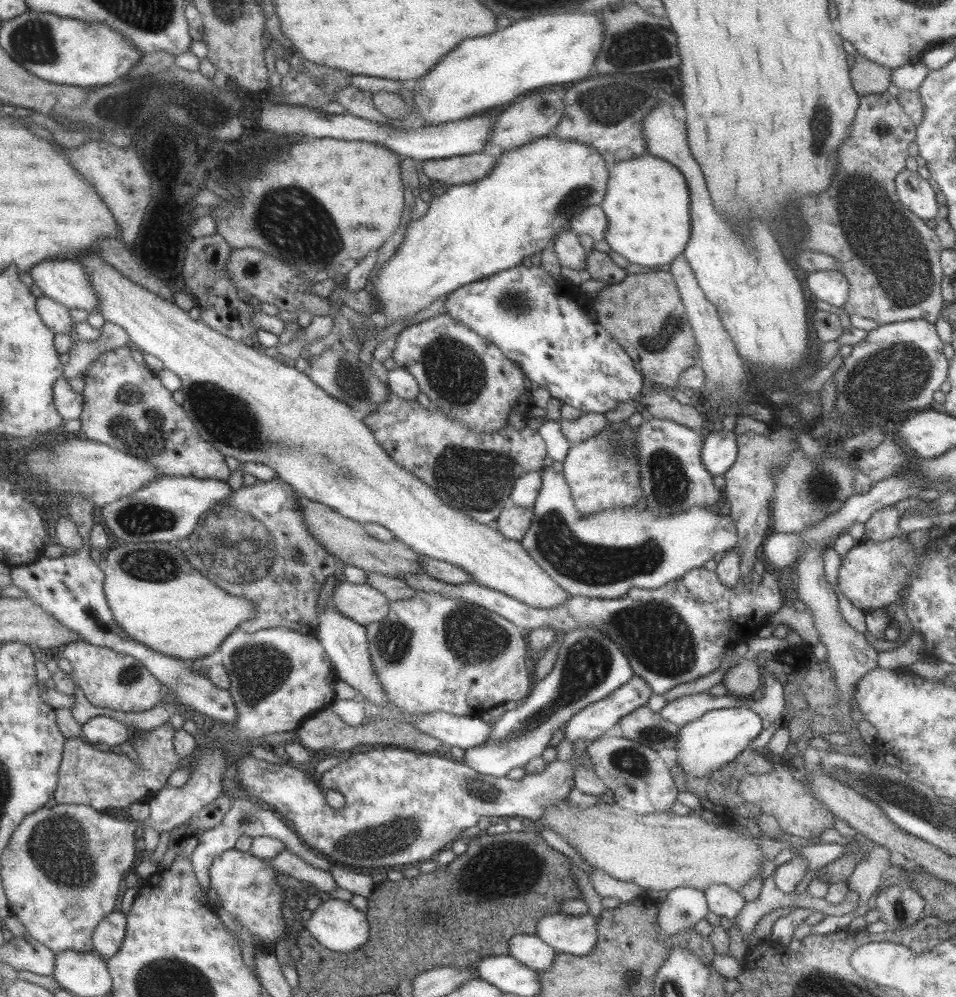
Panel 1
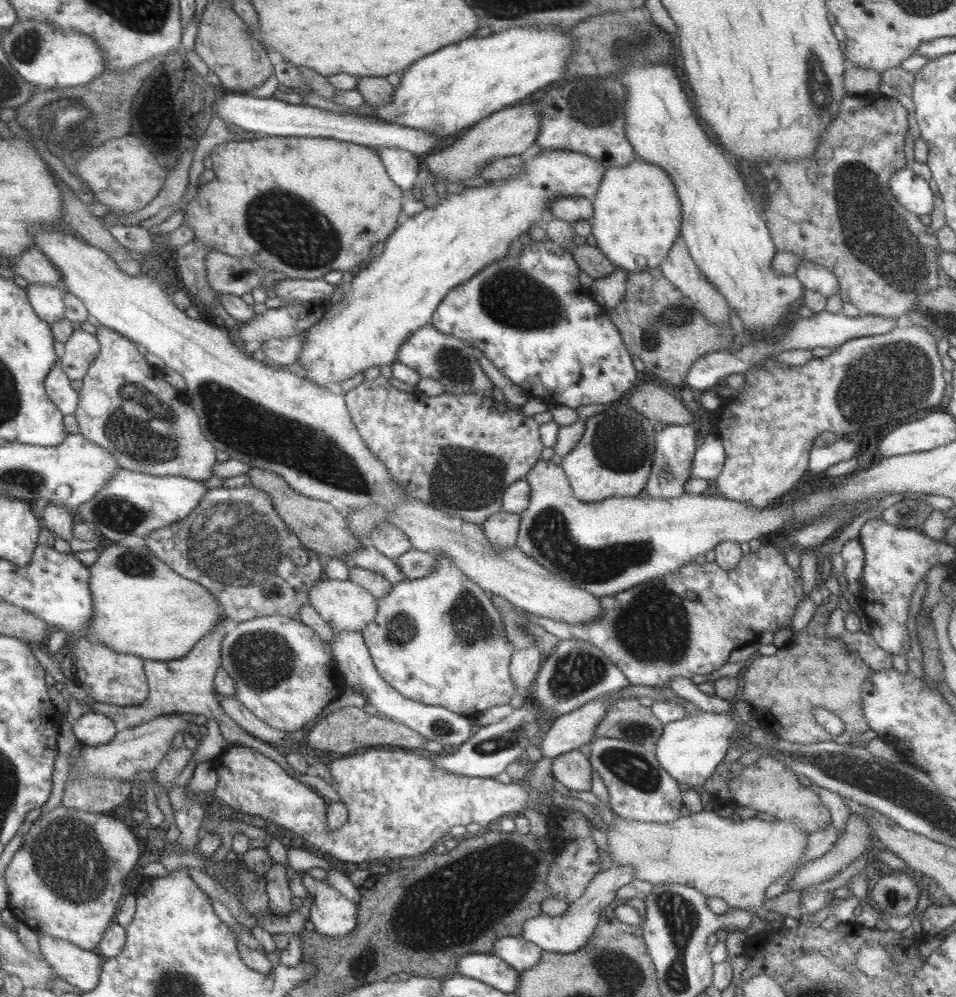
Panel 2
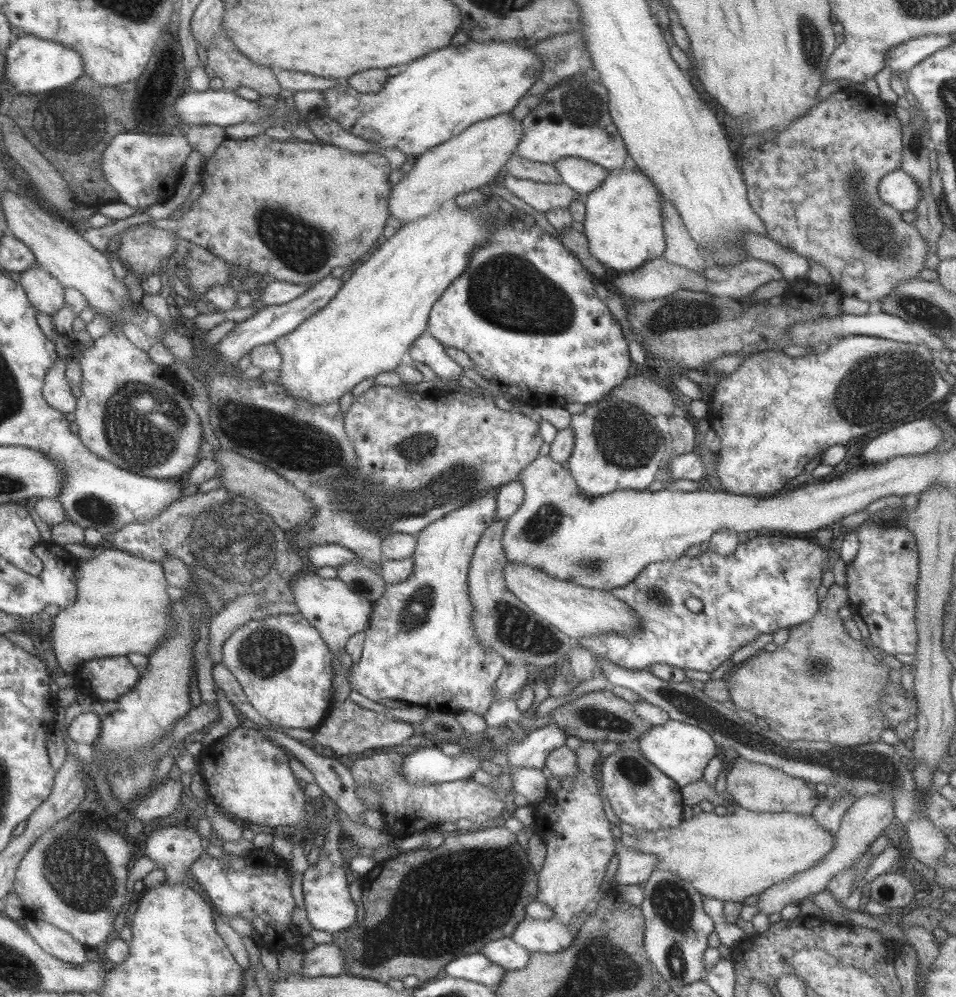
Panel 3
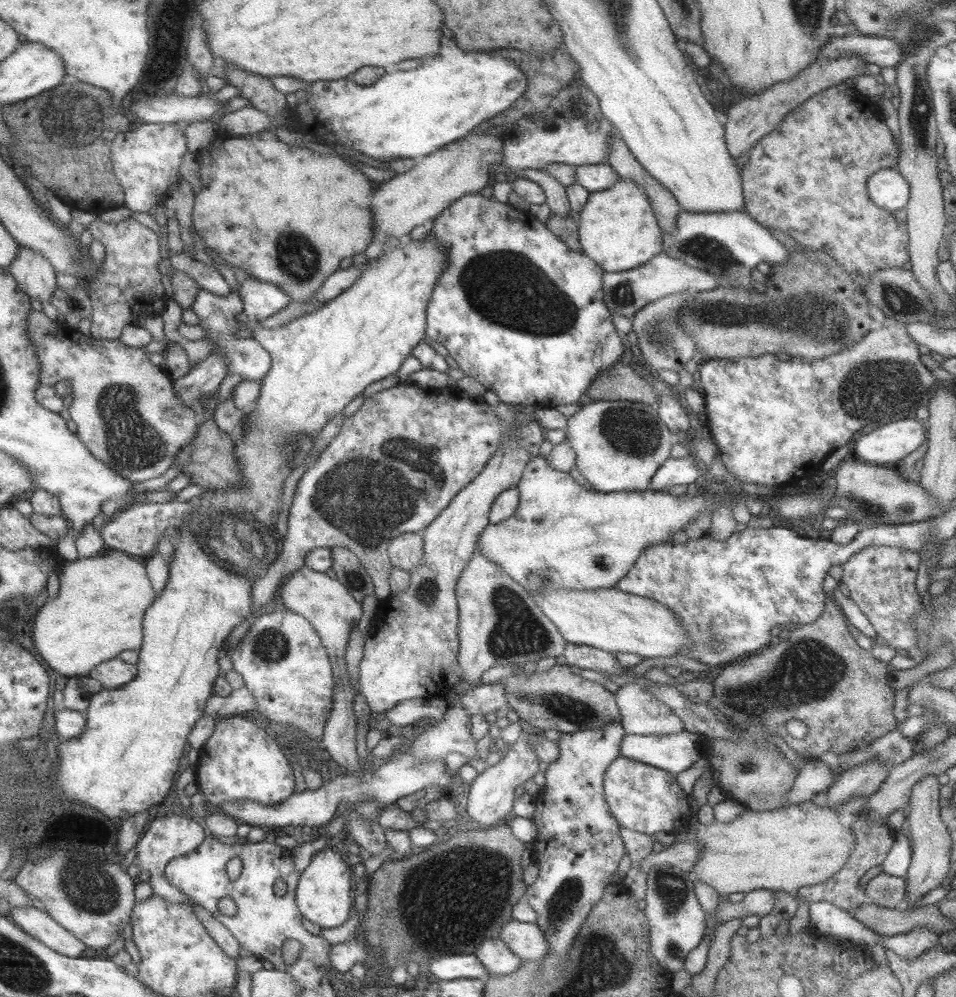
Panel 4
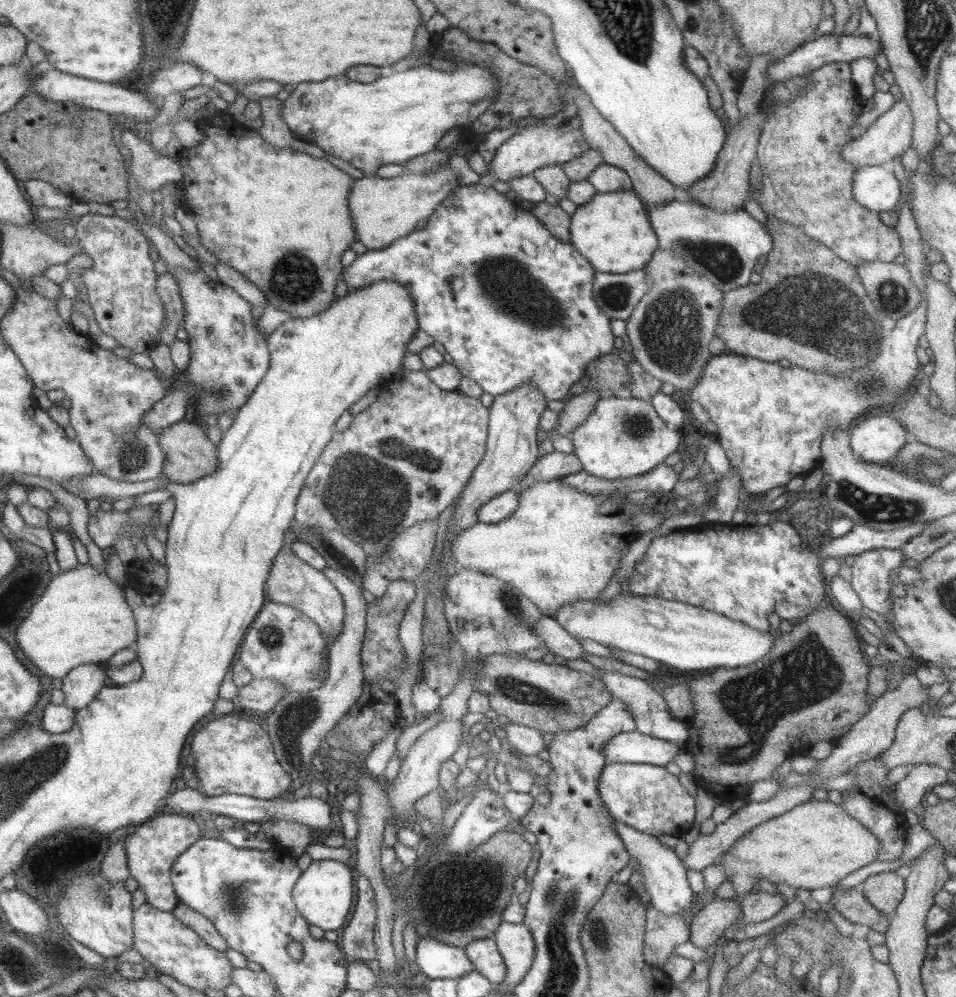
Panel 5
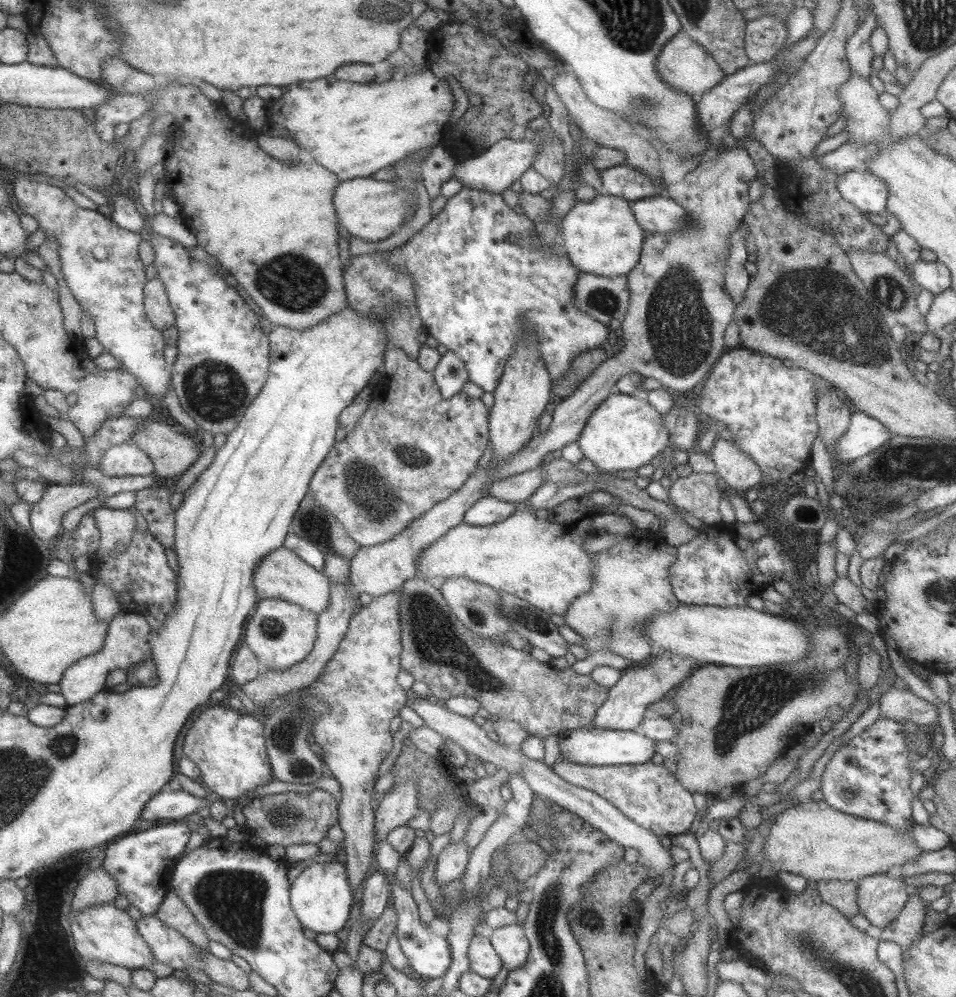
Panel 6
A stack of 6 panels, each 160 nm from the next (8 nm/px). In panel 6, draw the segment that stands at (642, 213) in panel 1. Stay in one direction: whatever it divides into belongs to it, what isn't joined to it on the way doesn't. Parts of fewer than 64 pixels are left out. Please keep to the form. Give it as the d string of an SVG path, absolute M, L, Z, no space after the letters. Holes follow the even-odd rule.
M597 193L593 200L576 201L573 208L563 216L559 224L559 245L568 261L581 273L599 277L626 276L638 261L643 239L648 234L637 224L627 200Z

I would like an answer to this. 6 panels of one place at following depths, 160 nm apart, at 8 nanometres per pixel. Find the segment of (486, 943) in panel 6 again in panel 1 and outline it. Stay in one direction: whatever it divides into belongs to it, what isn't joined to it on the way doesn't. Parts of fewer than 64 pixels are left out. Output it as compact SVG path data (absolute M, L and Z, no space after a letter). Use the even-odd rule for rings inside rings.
M515 934L513 938L507 940L507 948L509 948L509 956L535 971L544 971L549 968L552 965L553 957L557 954L536 934Z

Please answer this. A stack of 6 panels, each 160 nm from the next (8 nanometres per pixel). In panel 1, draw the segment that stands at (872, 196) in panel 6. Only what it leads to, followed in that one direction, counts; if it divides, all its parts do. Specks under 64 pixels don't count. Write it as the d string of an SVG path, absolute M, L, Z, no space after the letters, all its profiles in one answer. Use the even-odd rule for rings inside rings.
M905 168L895 175L894 187L898 201L907 210L925 221L931 218L936 219L935 192L927 183L927 179Z

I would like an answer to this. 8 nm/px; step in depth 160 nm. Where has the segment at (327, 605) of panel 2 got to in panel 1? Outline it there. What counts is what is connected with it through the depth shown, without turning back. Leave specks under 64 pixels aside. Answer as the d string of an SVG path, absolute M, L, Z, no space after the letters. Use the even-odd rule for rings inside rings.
M343 580L332 588L330 600L345 618L361 626L379 622L389 610L389 600L365 583L353 584Z

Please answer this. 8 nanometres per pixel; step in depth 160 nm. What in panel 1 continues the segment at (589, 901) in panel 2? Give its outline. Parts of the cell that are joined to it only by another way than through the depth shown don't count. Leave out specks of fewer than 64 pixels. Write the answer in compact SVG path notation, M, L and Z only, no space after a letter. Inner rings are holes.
M589 912L579 916L555 913L536 922L535 934L557 953L585 956L596 943L595 922Z

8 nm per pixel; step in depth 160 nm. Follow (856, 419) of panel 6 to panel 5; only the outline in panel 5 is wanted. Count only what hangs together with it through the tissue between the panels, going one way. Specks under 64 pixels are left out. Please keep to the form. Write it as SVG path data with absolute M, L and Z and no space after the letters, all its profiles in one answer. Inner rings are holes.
M885 412L873 418L869 418L869 415L861 418L851 425L849 432L853 454L856 454L860 460L869 463L883 464L901 448L902 444L905 444L905 429L899 425L897 419L893 419L893 416Z

